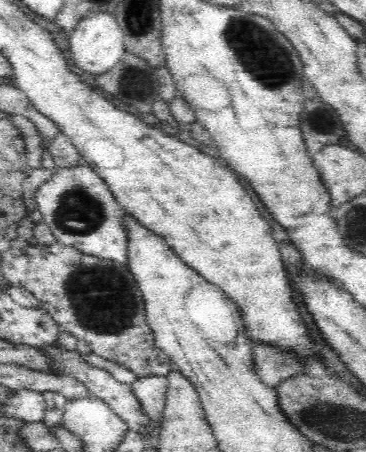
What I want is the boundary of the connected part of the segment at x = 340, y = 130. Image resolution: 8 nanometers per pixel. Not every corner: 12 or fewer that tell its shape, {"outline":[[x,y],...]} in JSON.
{"outline":[[320,97],[307,98],[300,128],[308,153],[349,146],[336,111]]}

